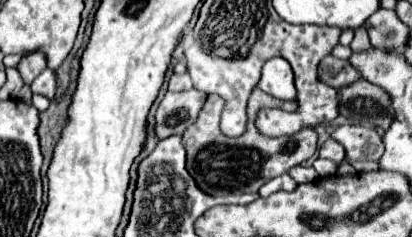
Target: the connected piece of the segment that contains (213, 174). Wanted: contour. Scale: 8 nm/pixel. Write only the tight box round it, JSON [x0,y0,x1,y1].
[182,87,318,197]

